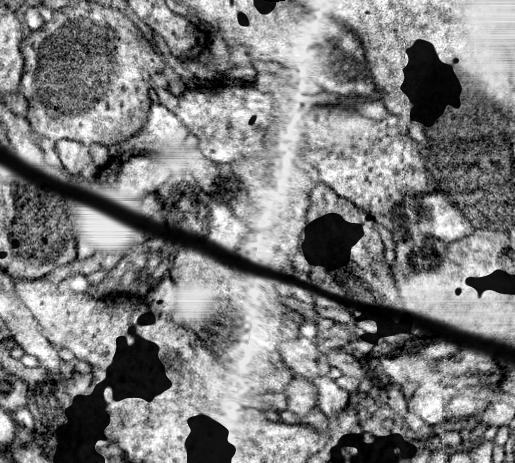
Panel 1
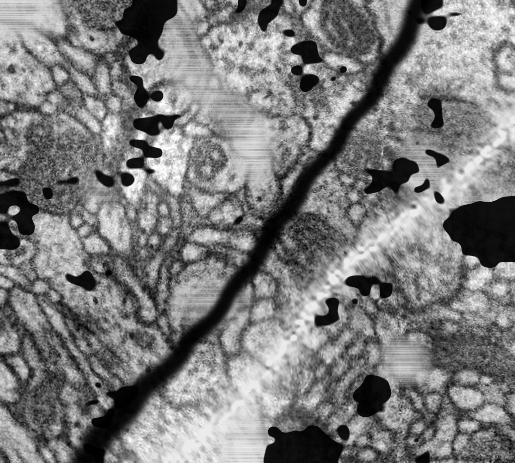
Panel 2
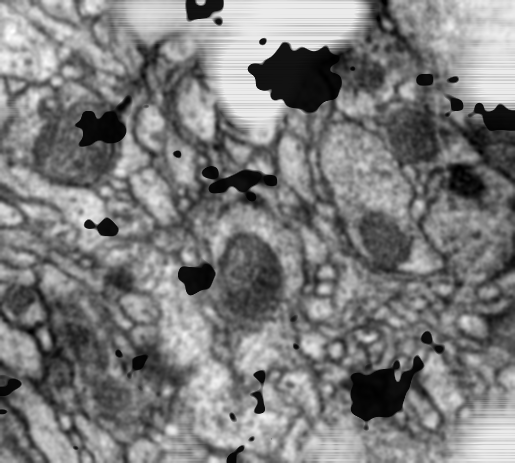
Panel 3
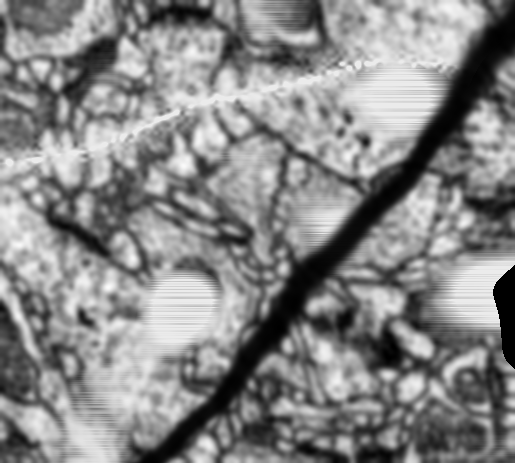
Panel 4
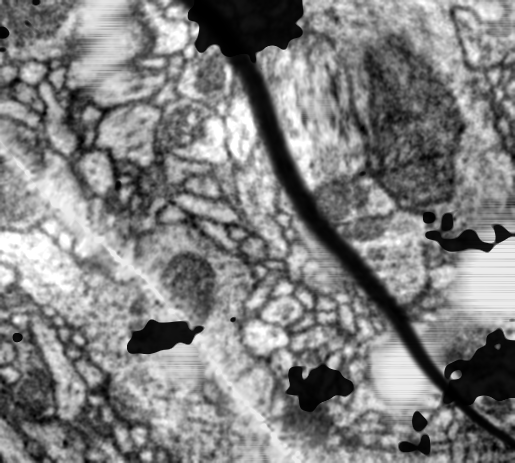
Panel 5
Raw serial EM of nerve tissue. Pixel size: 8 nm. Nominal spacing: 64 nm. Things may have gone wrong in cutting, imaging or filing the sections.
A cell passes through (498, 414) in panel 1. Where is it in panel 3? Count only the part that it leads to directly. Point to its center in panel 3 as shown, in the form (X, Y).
(511, 377)

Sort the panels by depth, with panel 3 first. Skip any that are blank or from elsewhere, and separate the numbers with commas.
3, 2, 5, 4, 1

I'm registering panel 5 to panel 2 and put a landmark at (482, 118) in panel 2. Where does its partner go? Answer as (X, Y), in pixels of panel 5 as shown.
(440, 101)

